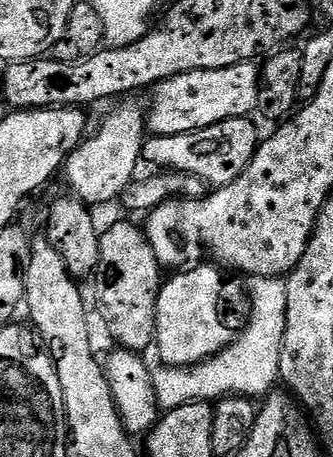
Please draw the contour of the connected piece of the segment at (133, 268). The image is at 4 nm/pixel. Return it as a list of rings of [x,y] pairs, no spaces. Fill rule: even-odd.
[[[120,220],[117,224],[106,227],[100,234],[100,264],[96,267],[96,296],[100,299],[100,308],[104,311],[104,320],[108,323],[108,332],[117,340],[121,349],[143,353],[143,348],[151,349],[156,339],[156,303],[162,283],[162,269],[156,251],[149,244],[141,225]]]

